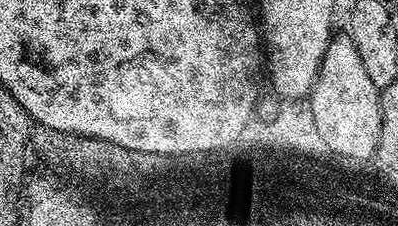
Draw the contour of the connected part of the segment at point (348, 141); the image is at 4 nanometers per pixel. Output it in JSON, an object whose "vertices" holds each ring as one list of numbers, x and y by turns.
{"vertices":[[348,33,334,34,333,38,329,40,327,45,327,53,323,53,323,61,319,65,319,73,315,77,313,82,313,90,309,92,309,113,314,118,315,126,320,129,321,135,324,135,325,144,327,147,334,147,337,149,337,153,344,152,345,155,356,155,360,157,366,157,369,151,373,150,373,143,377,142,377,135,381,132,381,92,371,81,363,66,363,61,359,58,359,49,355,49,355,41,351,41,351,37]]}

